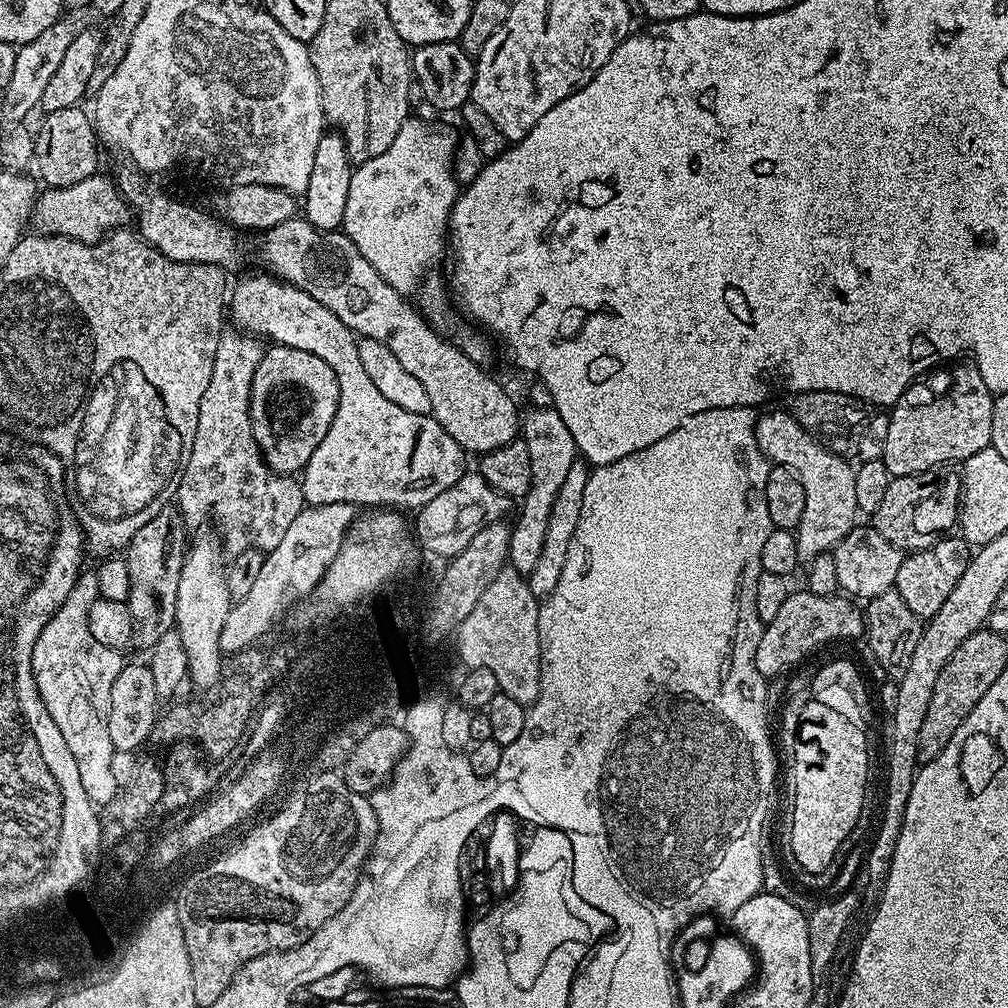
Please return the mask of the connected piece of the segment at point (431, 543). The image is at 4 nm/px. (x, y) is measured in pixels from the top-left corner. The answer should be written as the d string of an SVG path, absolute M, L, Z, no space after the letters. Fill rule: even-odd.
M467 471L449 490L442 491L417 511L414 532L419 547L442 557L442 560L449 560L466 549L486 525L505 519L510 504L511 499L495 491L479 472Z

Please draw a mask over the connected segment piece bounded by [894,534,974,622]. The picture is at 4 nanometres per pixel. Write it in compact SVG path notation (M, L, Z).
M959 534L945 535L938 542L934 542L929 548L919 548L917 552L908 552L901 559L898 566L898 578L894 590L914 610L914 614L926 622L934 614L938 614L942 602L954 586L958 586L958 578L966 574L966 566L974 555L973 549L967 540Z

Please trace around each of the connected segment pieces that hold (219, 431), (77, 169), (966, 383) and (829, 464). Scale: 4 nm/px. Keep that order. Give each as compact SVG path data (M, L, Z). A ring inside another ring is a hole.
M240 330L225 331L218 342L218 354L214 362L214 374L210 374L210 386L202 394L202 406L198 410L198 430L194 434L194 446L182 465L176 488L178 511L189 525L212 519L224 531L222 548L225 553L235 554L247 548L259 548L267 554L282 542L286 529L306 506L301 481L292 474L273 472L264 463L258 442L252 433L250 398L254 372L262 362L266 348L257 337Z
M83 107L54 110L43 118L44 125L35 133L36 159L34 172L41 181L45 180L48 188L74 186L86 178L97 175L100 164L98 133L91 115L83 112Z
M969 370L958 373L956 385L929 404L897 403L888 416L890 431L886 434L886 450L882 457L886 470L892 476L930 472L951 465L948 464L951 460L962 462L989 447L994 422L993 399L994 394L984 385L981 376Z
M788 410L761 415L756 421L756 441L764 456L774 460L776 456L775 463L789 468L798 482L802 482L806 506L802 510L800 526L795 529L798 554L809 562L820 553L831 553L857 523L858 509L854 498L856 468L848 465L851 463L845 457L834 454L825 444L814 439Z

